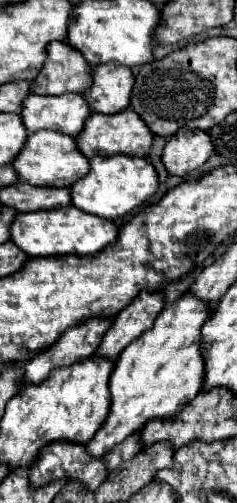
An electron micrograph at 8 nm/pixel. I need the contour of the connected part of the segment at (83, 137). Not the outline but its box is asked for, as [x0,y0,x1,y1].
[77,108,153,158]

